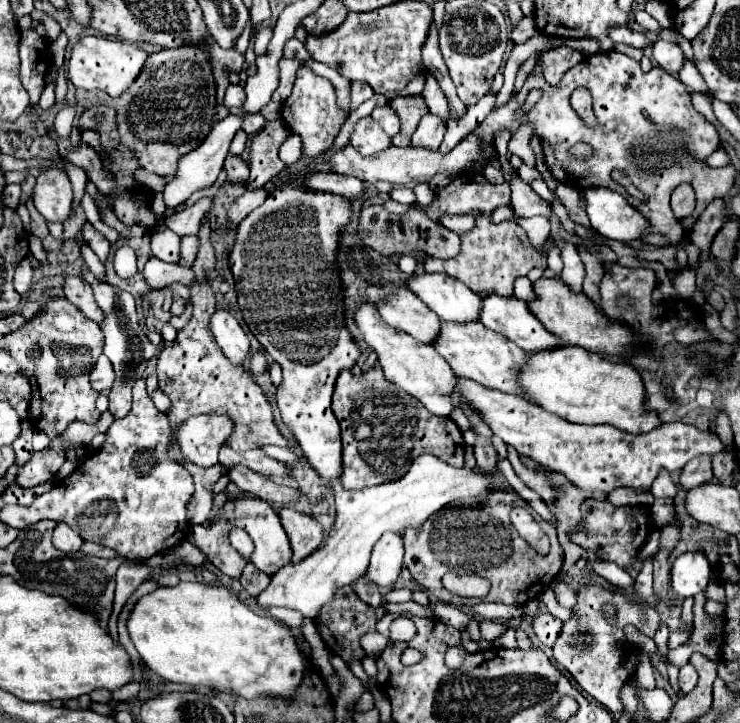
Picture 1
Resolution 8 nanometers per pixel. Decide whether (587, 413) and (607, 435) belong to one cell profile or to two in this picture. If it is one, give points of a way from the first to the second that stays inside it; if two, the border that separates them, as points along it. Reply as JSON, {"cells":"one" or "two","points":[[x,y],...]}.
{"cells":"two","points":[[560,417],[568,420],[568,422],[579,425],[611,424],[612,426],[617,426],[620,430],[635,434]]}

